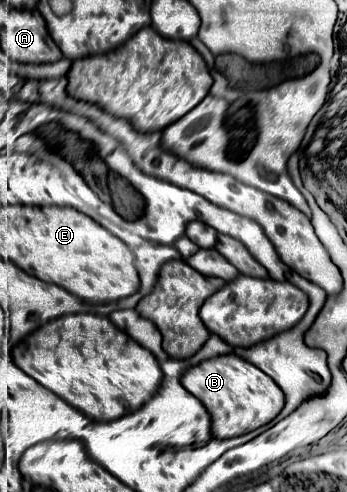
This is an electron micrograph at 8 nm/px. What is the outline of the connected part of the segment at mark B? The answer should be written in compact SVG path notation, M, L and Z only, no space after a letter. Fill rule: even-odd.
M235 354L209 358L189 368L181 382L207 408L211 416L211 432L221 440L235 438L269 424L285 406L281 388L257 366Z

